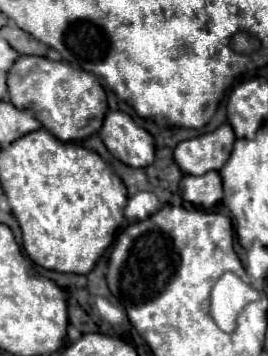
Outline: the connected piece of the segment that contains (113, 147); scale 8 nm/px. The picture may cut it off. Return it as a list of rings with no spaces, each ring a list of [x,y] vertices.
[[[112,111],[106,115],[100,129],[100,137],[106,149],[122,163],[130,167],[148,167],[154,161],[154,139],[138,127],[130,115]]]

